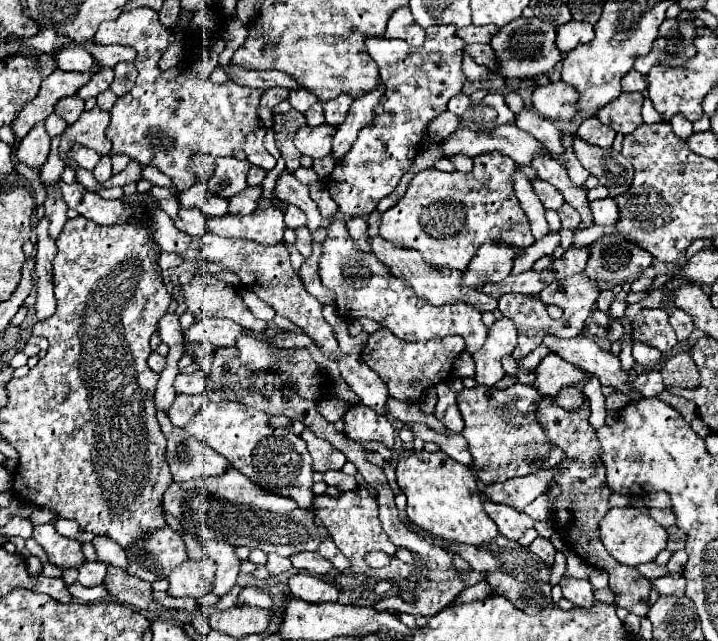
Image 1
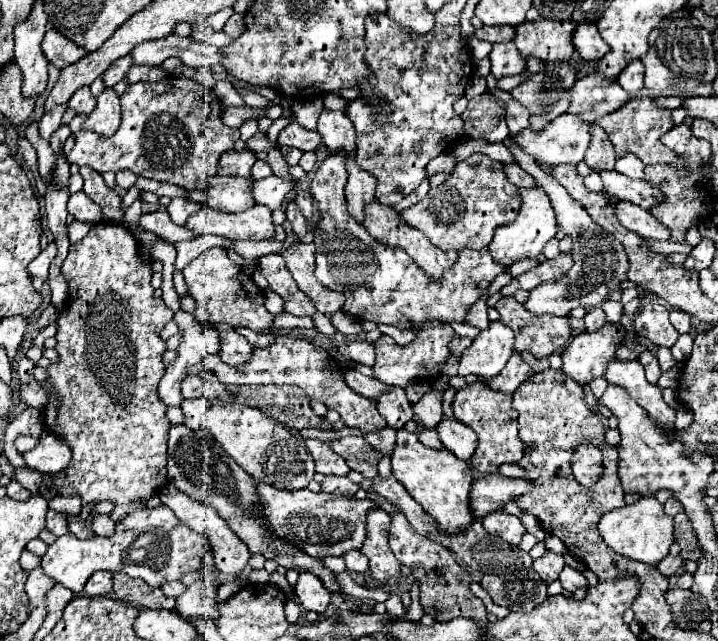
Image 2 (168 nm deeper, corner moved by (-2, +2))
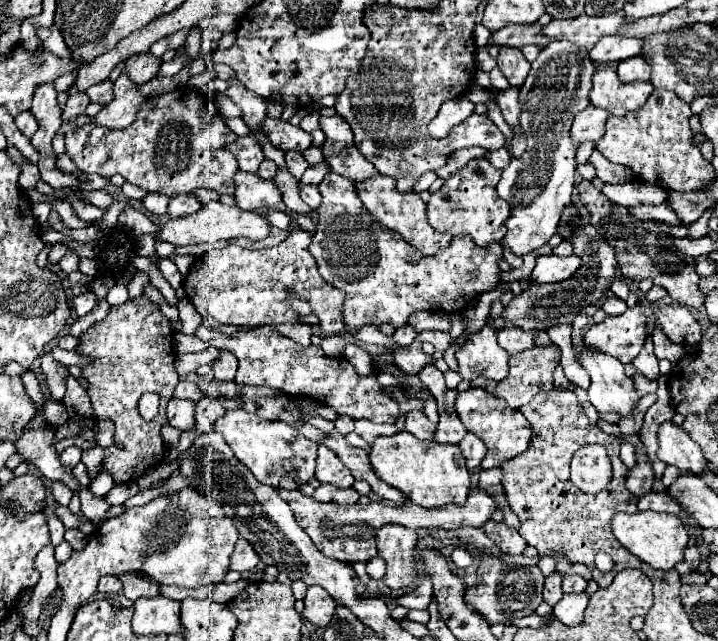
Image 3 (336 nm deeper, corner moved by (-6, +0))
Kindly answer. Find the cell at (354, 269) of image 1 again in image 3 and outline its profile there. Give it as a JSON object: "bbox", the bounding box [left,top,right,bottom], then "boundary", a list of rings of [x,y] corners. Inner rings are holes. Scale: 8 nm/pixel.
{"bbox":[310,172,502,334],"boundary":[[[330,172],[320,184],[320,192],[320,220],[312,236],[310,252],[318,262],[320,276],[346,294],[342,308],[346,332],[354,334],[362,326],[380,326],[384,322],[400,328],[418,310],[460,312],[476,296],[492,290],[500,282],[498,262],[502,260],[502,246],[498,242],[480,248],[470,236],[456,236],[442,252],[424,256],[402,236],[382,228],[370,216],[352,180]]]}

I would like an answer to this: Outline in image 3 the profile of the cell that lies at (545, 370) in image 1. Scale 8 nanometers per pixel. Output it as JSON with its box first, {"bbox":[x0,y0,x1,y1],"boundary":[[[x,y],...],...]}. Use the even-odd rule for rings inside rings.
{"bbox":[584,304,646,364],"boundary":[[[636,304],[620,316],[606,316],[604,322],[592,324],[584,334],[584,342],[600,352],[618,358],[622,364],[632,362],[646,340],[646,316]]]}

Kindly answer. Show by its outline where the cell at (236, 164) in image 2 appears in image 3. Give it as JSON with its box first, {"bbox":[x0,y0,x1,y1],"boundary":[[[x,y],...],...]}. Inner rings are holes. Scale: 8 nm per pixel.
{"bbox":[228,134,264,172],"boundary":[[[252,134],[236,138],[228,148],[234,152],[234,156],[238,158],[240,170],[244,170],[244,172],[256,172],[260,162],[264,160],[262,148],[258,146],[258,142],[254,140]]]}

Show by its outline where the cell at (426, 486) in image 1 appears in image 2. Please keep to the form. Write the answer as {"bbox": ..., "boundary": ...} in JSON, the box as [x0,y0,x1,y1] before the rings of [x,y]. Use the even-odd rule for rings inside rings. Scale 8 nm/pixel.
{"bbox":[392,430,476,534],"boundary":[[[398,430],[398,440],[392,452],[392,474],[398,482],[402,482],[402,486],[408,490],[408,494],[424,508],[426,514],[430,514],[436,522],[438,528],[446,534],[460,534],[464,532],[476,518],[474,512],[470,510],[470,488],[472,488],[472,470],[468,466],[468,462],[454,458],[454,454],[450,454],[450,450],[442,448],[442,450],[432,450],[428,446],[424,446],[416,434],[410,434],[406,430]]]}

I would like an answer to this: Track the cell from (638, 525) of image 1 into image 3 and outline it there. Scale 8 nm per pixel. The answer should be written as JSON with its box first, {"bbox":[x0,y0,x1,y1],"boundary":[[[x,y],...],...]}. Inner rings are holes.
{"bbox":[612,512,688,570],"boundary":[[[618,512],[612,522],[614,536],[618,542],[638,556],[642,562],[650,564],[656,570],[672,570],[678,562],[684,562],[684,550],[688,546],[688,528],[676,514],[664,512],[638,512],[626,514]]]}

